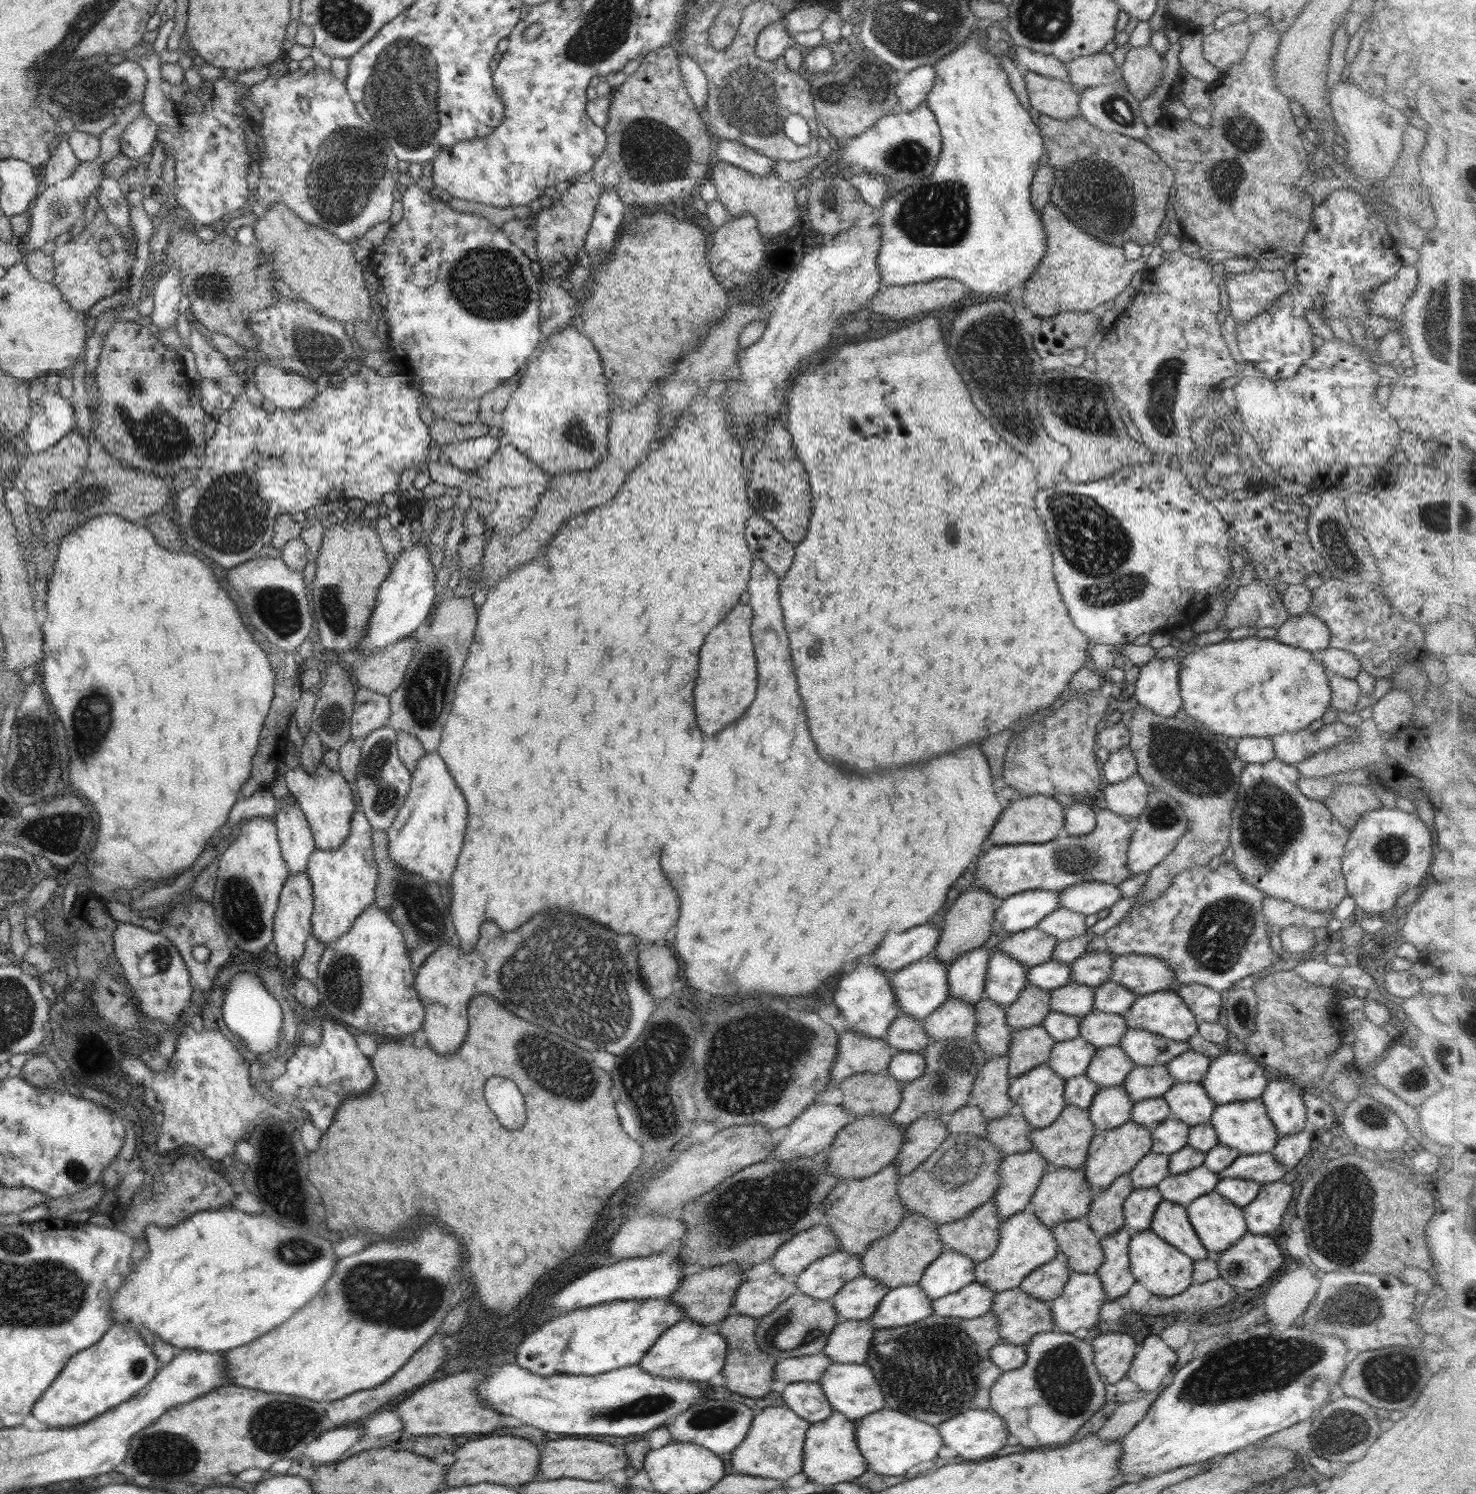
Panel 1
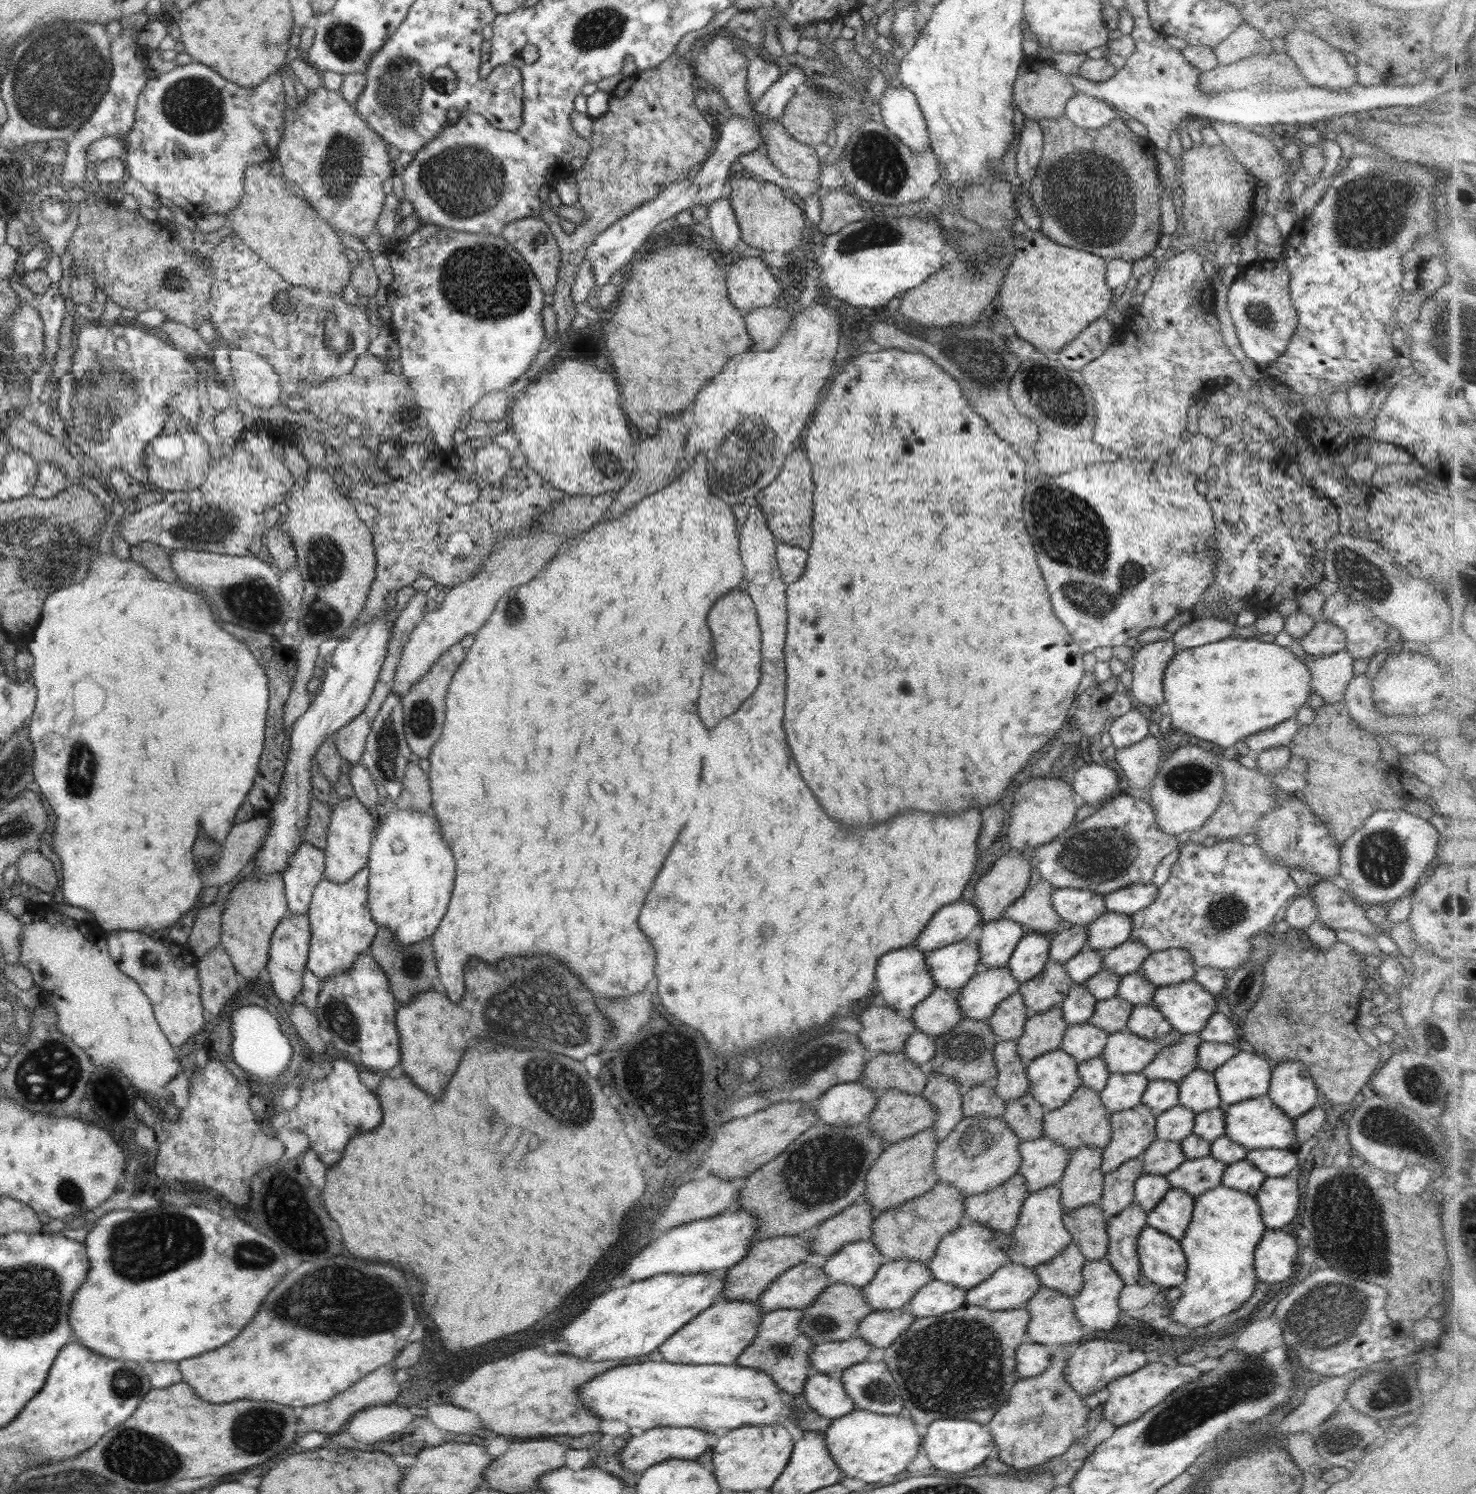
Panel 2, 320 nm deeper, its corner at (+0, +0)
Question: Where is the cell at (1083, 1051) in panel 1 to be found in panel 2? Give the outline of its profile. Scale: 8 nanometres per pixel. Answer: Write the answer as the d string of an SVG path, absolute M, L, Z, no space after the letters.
M1092 1023L1067 1025L1061 1049L1080 1064L1101 1057L1109 1034Z

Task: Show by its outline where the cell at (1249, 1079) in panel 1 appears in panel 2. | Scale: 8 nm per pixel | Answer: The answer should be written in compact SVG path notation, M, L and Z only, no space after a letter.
M1238 1050L1224 1065L1212 1073L1225 1106L1267 1095L1271 1070L1260 1054Z

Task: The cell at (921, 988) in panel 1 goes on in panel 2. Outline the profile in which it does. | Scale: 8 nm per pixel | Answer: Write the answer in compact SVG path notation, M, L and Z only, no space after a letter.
M961 941L930 951L925 961L935 986L958 992L975 974L980 952L976 942Z

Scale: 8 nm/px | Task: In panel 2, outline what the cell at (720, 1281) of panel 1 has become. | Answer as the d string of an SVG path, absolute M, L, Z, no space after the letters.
M777 1236L762 1240L754 1240L753 1245L748 1249L747 1255L738 1263L729 1268L725 1275L725 1285L721 1296L734 1300L757 1301L761 1294L789 1268L805 1261L811 1252L808 1242L810 1236Z

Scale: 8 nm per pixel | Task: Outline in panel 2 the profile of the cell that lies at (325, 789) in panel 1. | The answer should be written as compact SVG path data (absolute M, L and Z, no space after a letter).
M354 796L348 798L335 797L330 806L332 808L331 821L329 822L327 845L324 850L325 871L323 872L323 878L336 884L342 884L367 866L379 815L364 806Z

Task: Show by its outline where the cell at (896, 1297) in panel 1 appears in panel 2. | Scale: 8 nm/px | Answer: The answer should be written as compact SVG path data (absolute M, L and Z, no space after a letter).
M932 1279L912 1297L907 1308L915 1318L943 1315L964 1307L967 1291Z

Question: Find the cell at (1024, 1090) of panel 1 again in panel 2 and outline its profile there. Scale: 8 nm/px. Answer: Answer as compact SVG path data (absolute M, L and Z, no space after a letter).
M1061 1048L1027 1062L1026 1075L1028 1094L1048 1111L1066 1104L1083 1081L1078 1074L1078 1063Z

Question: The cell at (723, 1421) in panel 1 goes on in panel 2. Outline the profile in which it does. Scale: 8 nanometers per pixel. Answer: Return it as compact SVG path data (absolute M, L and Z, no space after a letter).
M654 1427L646 1430L642 1436L631 1436L628 1444L623 1447L621 1452L621 1463L628 1472L641 1474L646 1469L664 1462L670 1458L696 1459L715 1443L716 1437L704 1430L698 1431L696 1428L674 1428L674 1427Z

